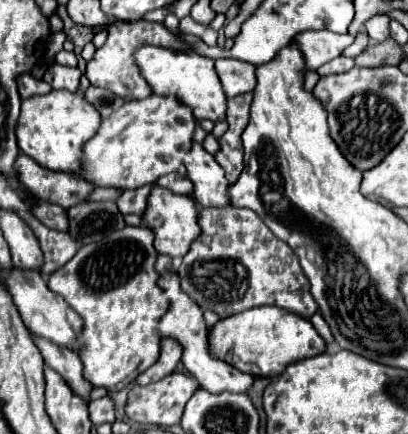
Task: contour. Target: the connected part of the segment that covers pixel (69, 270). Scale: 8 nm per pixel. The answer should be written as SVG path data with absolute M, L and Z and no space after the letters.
M126 225L98 243L84 245L48 279L48 287L62 295L84 319L84 333L80 337L84 341L84 351L80 351L80 359L84 377L94 387L118 391L158 361L162 339L158 337L158 321L170 307L170 299L158 285L158 253L152 243L154 235L150 227Z

